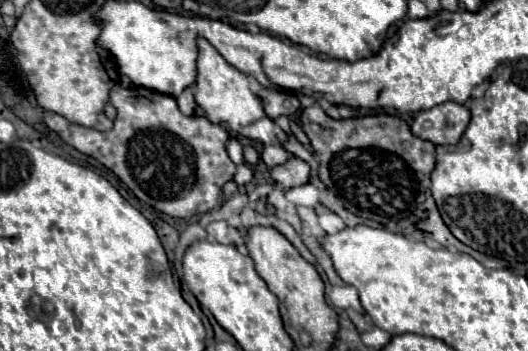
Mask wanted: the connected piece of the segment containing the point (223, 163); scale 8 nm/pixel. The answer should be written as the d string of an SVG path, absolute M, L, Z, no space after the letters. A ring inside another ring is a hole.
M115 85L109 93L109 103L117 109L113 129L109 131L95 131L89 127L75 125L51 111L45 111L43 119L47 127L55 131L67 145L75 147L77 151L97 159L101 165L111 169L135 193L137 199L141 199L143 203L151 205L161 213L167 213L171 217L193 217L199 213L207 213L221 203L221 187L235 175L235 163L229 159L225 149L227 141L231 139L231 133L225 127L213 125L205 117L187 117L179 111L175 97L145 87L139 87L137 93L133 87L125 89L121 85Z

